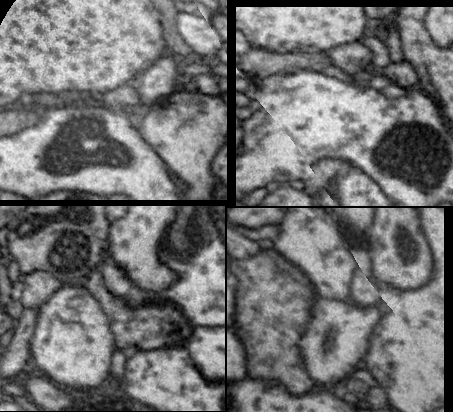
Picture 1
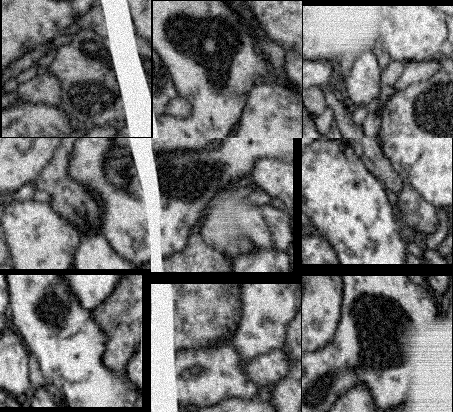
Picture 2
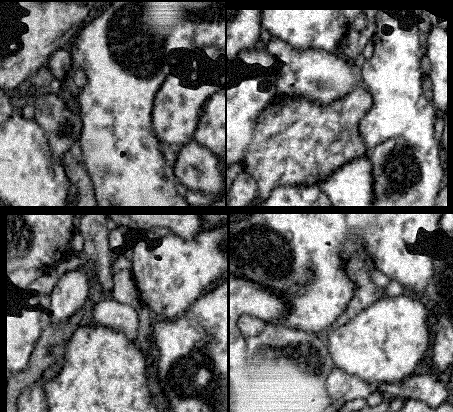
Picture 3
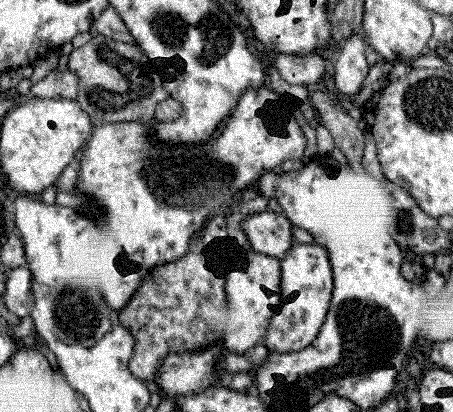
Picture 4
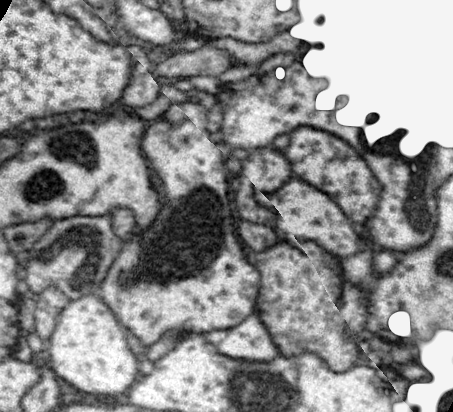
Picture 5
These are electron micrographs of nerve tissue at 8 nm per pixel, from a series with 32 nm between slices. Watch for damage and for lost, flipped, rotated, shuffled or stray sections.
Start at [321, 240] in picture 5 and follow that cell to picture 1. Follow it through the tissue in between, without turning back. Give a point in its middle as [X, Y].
[310, 238]

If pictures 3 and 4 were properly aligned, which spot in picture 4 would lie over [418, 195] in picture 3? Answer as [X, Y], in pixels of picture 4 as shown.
[50, 297]

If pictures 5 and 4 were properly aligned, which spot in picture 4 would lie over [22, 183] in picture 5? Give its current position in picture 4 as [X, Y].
[160, 4]

